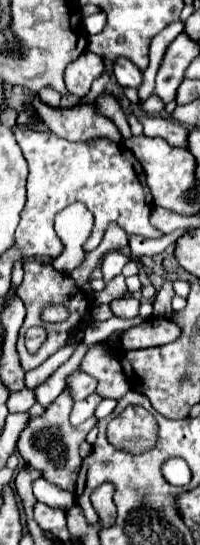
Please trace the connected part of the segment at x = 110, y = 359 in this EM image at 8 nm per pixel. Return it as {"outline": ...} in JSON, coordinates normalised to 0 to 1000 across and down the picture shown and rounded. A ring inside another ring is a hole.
{"outline":[[[540,628],[460,631],[420,661],[400,664],[400,679],[490,697],[480,723],[510,730],[600,734],[650,716],[640,694],[610,679],[600,653],[560,642]]]}

